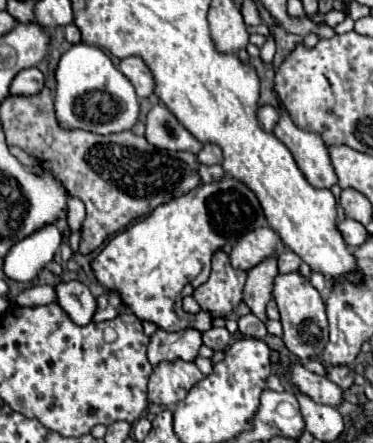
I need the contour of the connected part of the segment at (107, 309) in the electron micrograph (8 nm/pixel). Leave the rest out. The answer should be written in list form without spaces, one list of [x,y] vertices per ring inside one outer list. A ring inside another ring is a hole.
[[[104,292],[96,298],[96,312],[92,316],[92,322],[104,322],[118,316],[122,310],[122,300],[114,296],[114,292]]]

